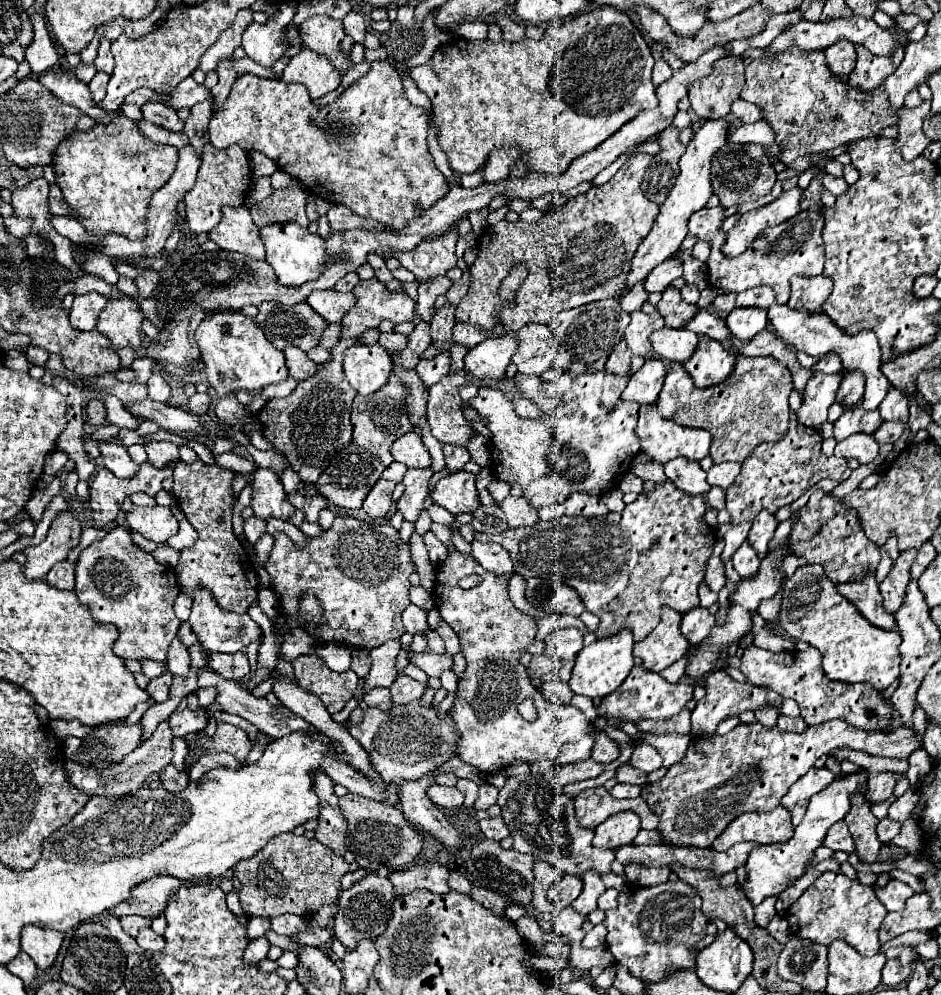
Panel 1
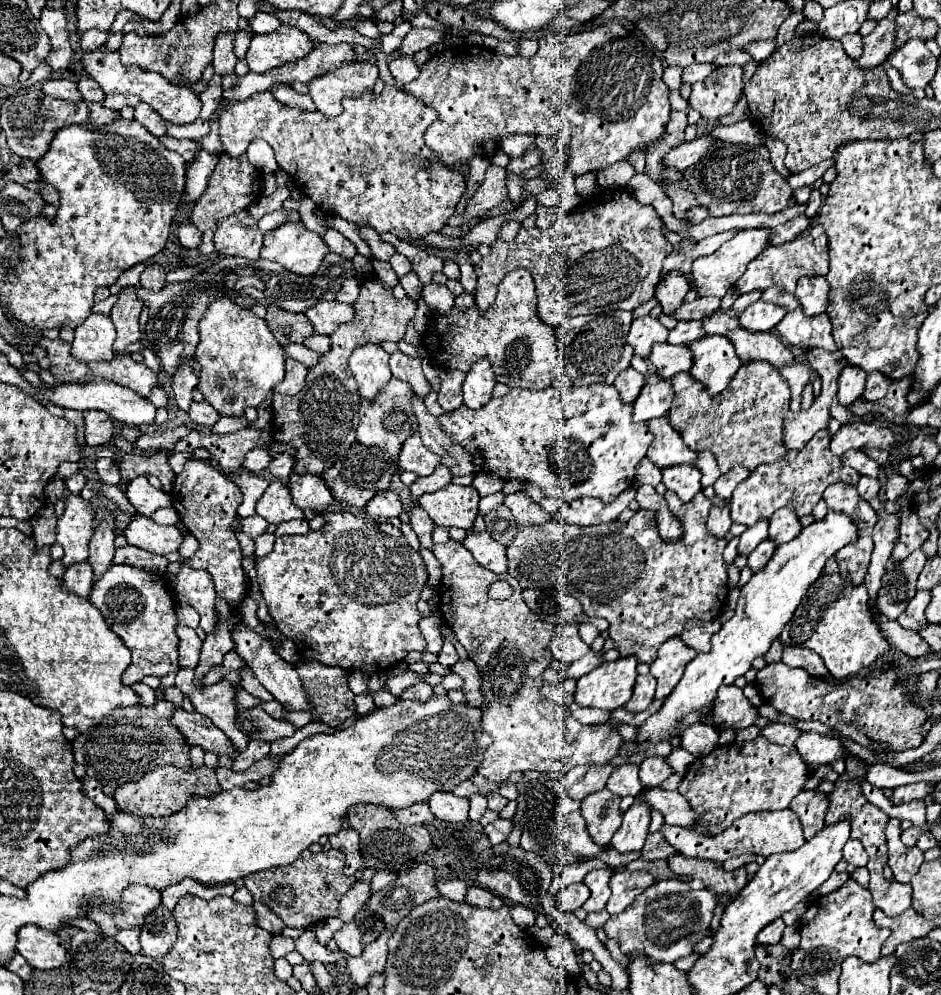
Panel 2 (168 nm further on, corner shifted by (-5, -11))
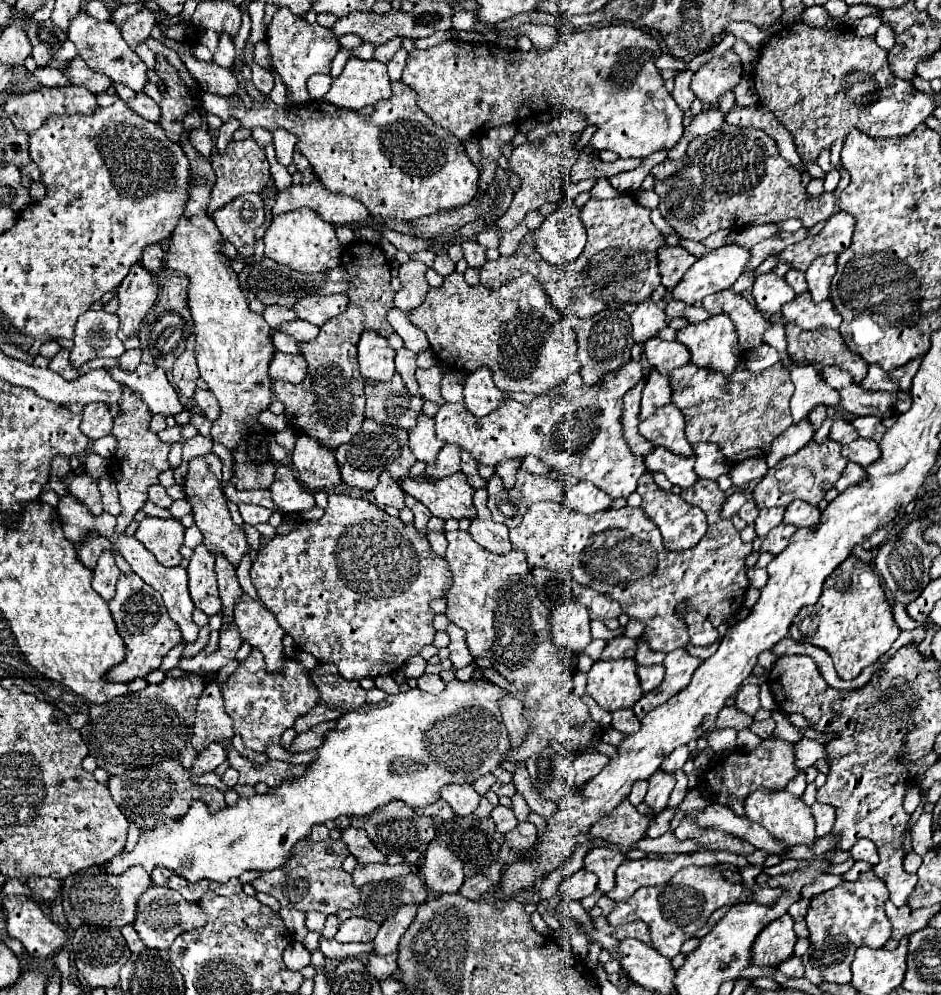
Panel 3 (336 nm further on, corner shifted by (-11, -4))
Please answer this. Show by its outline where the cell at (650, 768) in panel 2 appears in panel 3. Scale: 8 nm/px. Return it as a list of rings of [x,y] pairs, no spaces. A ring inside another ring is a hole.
[[[677,747],[669,757],[665,757],[661,769],[665,769],[667,773],[675,773],[675,771],[683,769],[683,765],[685,765],[687,759],[689,759],[689,755],[691,755],[689,747]]]

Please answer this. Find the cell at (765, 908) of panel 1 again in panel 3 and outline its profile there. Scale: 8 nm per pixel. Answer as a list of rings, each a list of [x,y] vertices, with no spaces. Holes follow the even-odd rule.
[[[783,915],[775,921],[771,921],[753,943],[753,961],[755,965],[771,965],[777,967],[779,963],[787,961],[793,955],[797,935],[793,931],[793,919],[791,915]]]

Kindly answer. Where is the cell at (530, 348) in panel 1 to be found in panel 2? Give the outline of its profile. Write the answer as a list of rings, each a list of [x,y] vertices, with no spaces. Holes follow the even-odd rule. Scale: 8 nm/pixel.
[[[517,268],[499,284],[497,298],[483,316],[477,312],[477,306],[469,308],[467,312],[457,312],[453,308],[445,316],[435,316],[435,320],[431,316],[423,334],[423,344],[435,364],[443,368],[469,372],[479,358],[489,358],[497,382],[509,384],[511,388],[543,390],[563,368],[559,366],[555,334],[537,318],[535,304],[537,296],[533,276],[525,268]]]

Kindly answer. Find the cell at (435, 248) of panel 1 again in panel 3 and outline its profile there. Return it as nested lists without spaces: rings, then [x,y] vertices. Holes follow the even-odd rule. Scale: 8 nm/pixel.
[[[319,179],[309,185],[301,183],[301,185],[291,185],[285,191],[279,191],[271,211],[273,215],[281,215],[301,207],[313,209],[321,219],[333,225],[351,225],[369,219],[369,211],[365,209],[365,205],[353,201],[351,197],[329,193]]]

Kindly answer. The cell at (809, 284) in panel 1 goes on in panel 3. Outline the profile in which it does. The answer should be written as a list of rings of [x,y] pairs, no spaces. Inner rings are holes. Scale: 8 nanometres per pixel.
[[[829,253],[823,257],[817,257],[811,267],[805,271],[807,283],[809,283],[809,293],[813,297],[813,301],[823,301],[829,299],[829,287],[831,287],[831,279],[835,275],[835,265],[837,255]]]

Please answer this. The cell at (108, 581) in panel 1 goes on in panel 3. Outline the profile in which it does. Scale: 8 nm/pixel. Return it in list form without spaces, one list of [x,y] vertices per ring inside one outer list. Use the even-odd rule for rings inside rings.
[[[135,573],[131,575],[121,575],[117,581],[117,593],[109,603],[113,621],[117,625],[119,635],[125,641],[127,647],[127,655],[125,659],[115,665],[111,671],[105,673],[105,681],[111,683],[129,683],[137,677],[145,677],[151,671],[159,669],[163,657],[181,643],[181,631],[177,629],[177,623],[169,617],[161,595],[149,587],[145,581],[141,581],[141,577],[137,577]]]

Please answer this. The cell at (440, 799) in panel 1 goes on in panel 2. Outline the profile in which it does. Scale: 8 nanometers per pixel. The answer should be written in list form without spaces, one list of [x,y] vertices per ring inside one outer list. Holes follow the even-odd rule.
[[[435,792],[429,798],[429,806],[431,812],[445,822],[463,822],[467,818],[469,812],[469,800],[467,798],[459,798],[451,792]]]

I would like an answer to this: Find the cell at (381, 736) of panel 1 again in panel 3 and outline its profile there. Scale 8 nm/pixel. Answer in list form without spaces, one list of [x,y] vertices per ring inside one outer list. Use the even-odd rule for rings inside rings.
[[[455,679],[439,695],[409,689],[407,693],[387,695],[375,705],[365,703],[337,719],[337,729],[327,733],[325,743],[317,749],[317,759],[307,765],[303,777],[285,781],[279,789],[271,789],[265,795],[239,799],[235,807],[225,807],[217,813],[209,813],[203,801],[195,801],[185,817],[179,821],[167,819],[155,829],[141,831],[139,843],[131,853],[119,853],[103,867],[107,873],[119,875],[133,865],[141,865],[147,873],[161,865],[173,869],[189,883],[201,879],[227,883],[245,871],[277,869],[287,861],[293,845],[305,839],[317,823],[337,819],[339,815],[369,815],[391,799],[401,799],[413,809],[425,807],[441,797],[441,787],[449,783],[473,783],[477,777],[501,765],[501,757],[509,749],[509,735],[499,709],[499,701],[505,695],[505,689],[487,679],[471,679],[465,683]]]

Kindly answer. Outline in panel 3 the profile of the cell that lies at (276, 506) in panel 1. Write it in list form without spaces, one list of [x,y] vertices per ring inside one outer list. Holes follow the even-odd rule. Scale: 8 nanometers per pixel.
[[[279,465],[275,473],[275,481],[271,485],[271,497],[277,507],[281,507],[285,513],[297,513],[303,509],[313,509],[315,497],[309,489],[305,489],[293,469],[289,465]]]

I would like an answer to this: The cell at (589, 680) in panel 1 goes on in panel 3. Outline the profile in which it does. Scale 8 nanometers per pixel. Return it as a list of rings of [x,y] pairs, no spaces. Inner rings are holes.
[[[633,659],[593,663],[587,683],[589,697],[611,713],[633,707],[643,695],[635,669],[637,663]]]

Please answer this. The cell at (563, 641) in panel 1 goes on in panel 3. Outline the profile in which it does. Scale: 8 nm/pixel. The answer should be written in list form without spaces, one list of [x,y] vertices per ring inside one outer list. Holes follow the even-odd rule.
[[[571,601],[555,607],[549,615],[553,643],[569,651],[583,651],[591,643],[589,621],[591,619],[585,605]]]

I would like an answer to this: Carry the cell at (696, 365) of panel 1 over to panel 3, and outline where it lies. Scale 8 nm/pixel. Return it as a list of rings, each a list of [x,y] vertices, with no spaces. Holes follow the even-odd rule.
[[[711,315],[703,323],[689,323],[677,331],[675,339],[689,349],[691,363],[715,369],[723,375],[733,373],[743,353],[735,325],[725,315]]]

